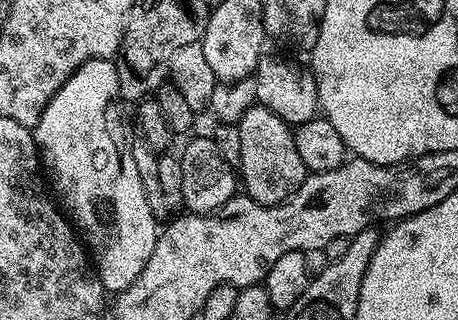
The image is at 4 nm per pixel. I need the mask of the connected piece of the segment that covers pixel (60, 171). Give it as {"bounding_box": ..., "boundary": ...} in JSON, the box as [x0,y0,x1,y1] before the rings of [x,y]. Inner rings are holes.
{"bounding_box":[34,59,158,293],"boundary":[[[91,59],[54,93],[34,128],[43,170],[52,171],[55,198],[82,235],[84,230],[96,276],[108,293],[125,291],[138,281],[138,273],[146,269],[146,261],[154,253],[158,234],[158,216],[146,201],[134,165],[123,106],[115,62]]]}

